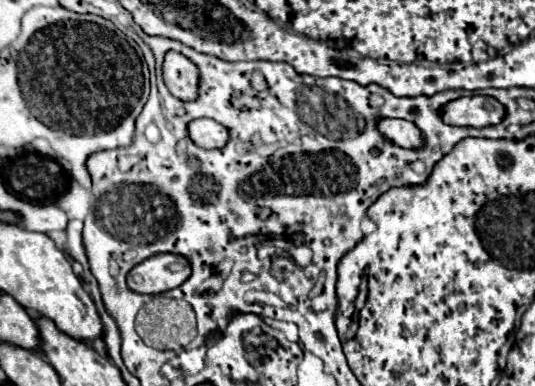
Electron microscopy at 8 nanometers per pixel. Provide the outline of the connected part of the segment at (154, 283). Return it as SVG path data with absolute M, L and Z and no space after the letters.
M158 253L128 273L128 287L144 295L156 295L182 285L190 275L192 267L184 255Z

